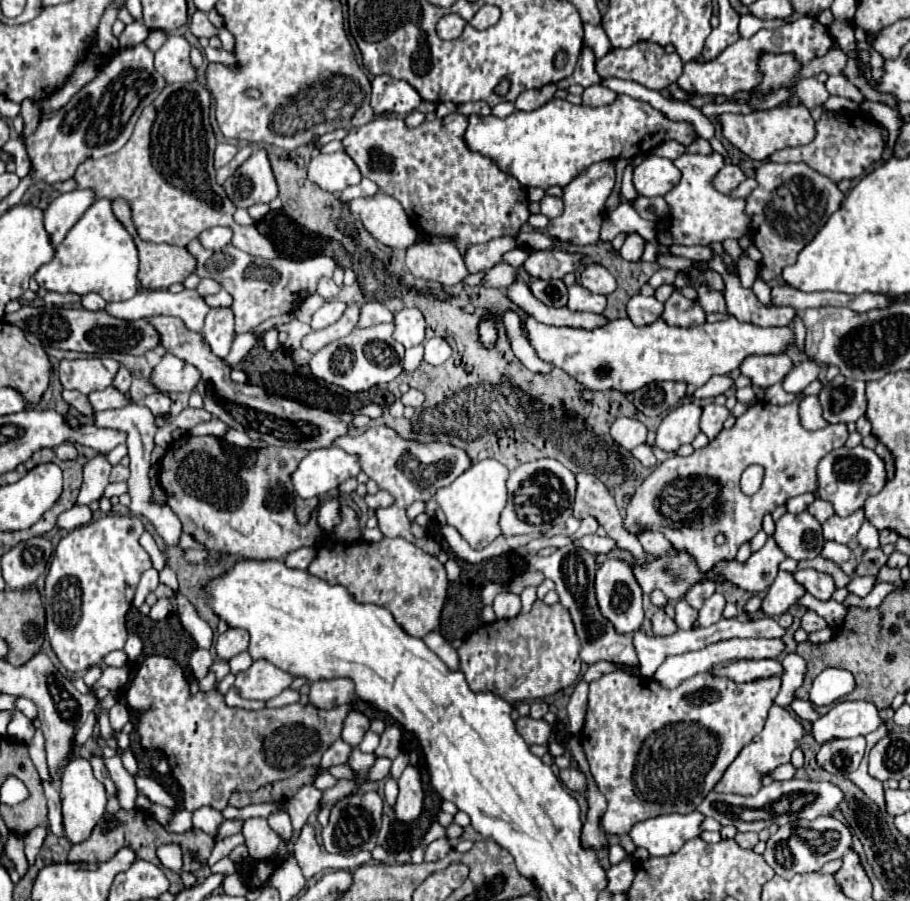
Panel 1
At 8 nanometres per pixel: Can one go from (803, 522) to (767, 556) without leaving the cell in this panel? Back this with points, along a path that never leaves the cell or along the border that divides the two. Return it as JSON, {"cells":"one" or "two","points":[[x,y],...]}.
{"cells":"two","points":[[775,520],[775,529],[771,536],[787,558]]}

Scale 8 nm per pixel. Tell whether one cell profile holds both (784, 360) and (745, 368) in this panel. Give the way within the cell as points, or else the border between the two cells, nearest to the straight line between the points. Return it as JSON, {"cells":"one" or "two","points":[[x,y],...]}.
{"cells":"one","points":[[765,359]]}

